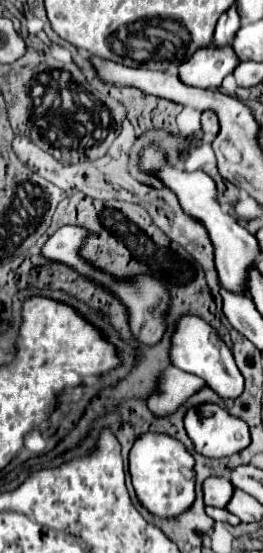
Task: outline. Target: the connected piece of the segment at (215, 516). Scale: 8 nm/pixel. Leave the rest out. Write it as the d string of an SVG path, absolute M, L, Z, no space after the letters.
M207 507L207 515L213 519L213 521L221 521L221 523L229 523L229 525L239 525L241 521L231 515L227 509L217 509L217 507Z

